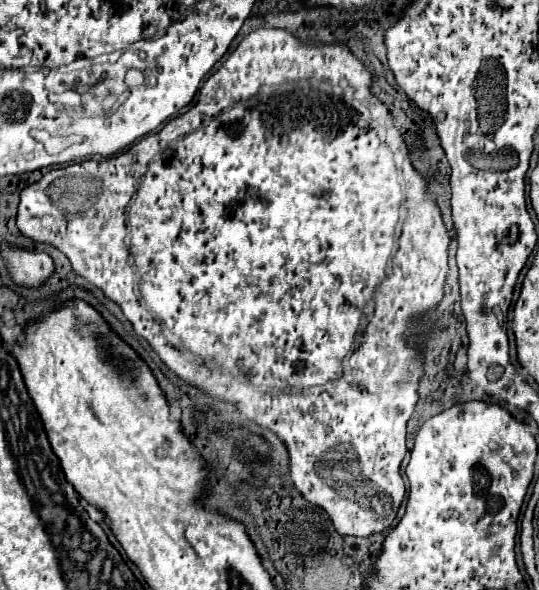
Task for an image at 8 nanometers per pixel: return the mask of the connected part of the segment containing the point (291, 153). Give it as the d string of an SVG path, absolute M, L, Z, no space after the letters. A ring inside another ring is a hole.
M257 28L251 34L247 34L239 42L239 46L229 54L229 58L221 64L221 68L205 80L203 88L199 90L199 98L189 112L167 122L161 132L145 136L141 142L133 144L127 152L121 152L105 160L92 158L49 170L47 174L41 176L41 180L37 180L35 184L27 186L21 192L21 202L17 212L17 228L21 230L21 234L31 238L33 242L51 244L57 250L61 250L69 258L77 276L85 278L91 286L95 286L109 300L121 306L125 318L133 324L135 334L155 350L155 354L179 380L183 380L185 384L197 386L209 398L219 398L223 402L233 404L239 410L239 414L247 416L257 426L275 432L287 446L289 476L293 486L301 492L301 496L309 504L323 508L329 514L335 530L343 536L371 536L375 532L387 530L393 524L397 510L403 502L405 484L403 484L399 466L407 452L405 450L407 420L413 414L415 404L419 400L417 388L419 388L419 378L423 378L423 362L417 360L417 354L421 354L421 350L435 334L435 326L431 324L431 320L425 320L423 316L435 312L443 300L443 288L449 274L447 256L449 256L449 244L451 244L449 230L445 228L439 206L435 202L437 198L429 190L423 174L411 164L401 132L393 126L393 116L387 110L387 106L379 102L379 98L375 98L375 94L371 92L371 82L373 82L373 74L369 74L369 68L361 60L357 60L355 54L349 50L349 46L343 42L327 44L311 38L301 40L289 30ZM329 81L339 86L353 86L357 90L357 98L367 98L369 108L353 96L355 92L353 88L331 86ZM143 304L147 304L147 310L155 312L155 316L159 316L159 320L163 322L157 322L157 320L149 322L149 314L143 314Z

